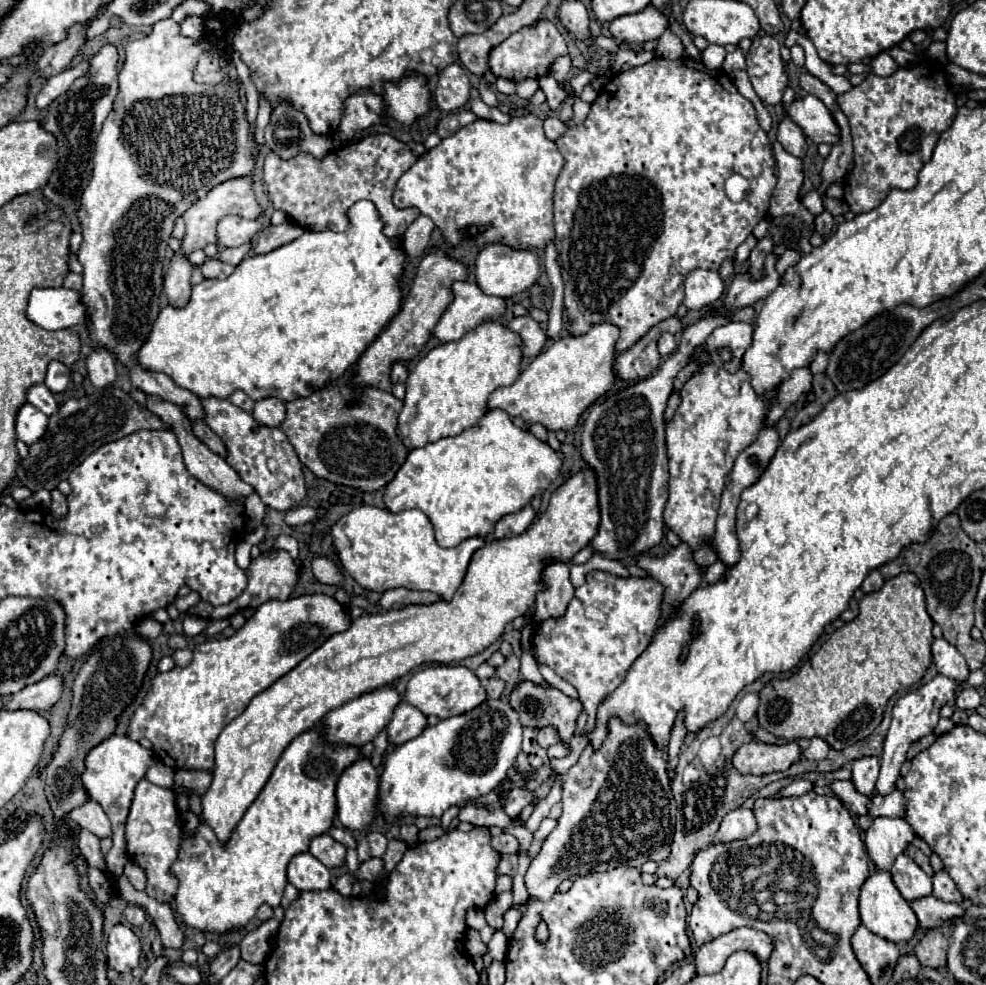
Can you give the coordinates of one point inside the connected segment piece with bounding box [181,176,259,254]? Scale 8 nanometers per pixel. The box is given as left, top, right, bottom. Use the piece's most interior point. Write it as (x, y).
(235, 196)

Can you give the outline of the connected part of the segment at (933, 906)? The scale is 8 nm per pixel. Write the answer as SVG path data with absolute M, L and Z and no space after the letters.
M935 896L917 898L911 902L911 908L917 914L919 930L939 928L947 920L955 920L955 918L965 916L965 908L961 904L949 904L949 902L937 900Z

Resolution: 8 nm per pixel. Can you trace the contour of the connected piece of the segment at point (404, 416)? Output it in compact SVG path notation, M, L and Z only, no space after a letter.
M487 320L467 332L461 340L433 348L407 376L405 406L399 414L397 434L403 444L413 450L439 438L459 436L485 414L489 394L499 386L509 386L517 380L523 360L521 336L509 326Z

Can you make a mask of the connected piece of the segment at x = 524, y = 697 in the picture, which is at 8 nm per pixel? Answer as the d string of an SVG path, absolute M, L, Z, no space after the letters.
M519 680L511 694L509 694L509 704L511 708L519 714L519 720L525 728L531 728L535 732L539 732L541 728L555 728L559 732L559 736L563 740L569 740L575 732L575 724L577 724L577 716L581 712L581 702L573 700L569 696L565 696L561 690L557 690L555 686L539 686L531 680Z

